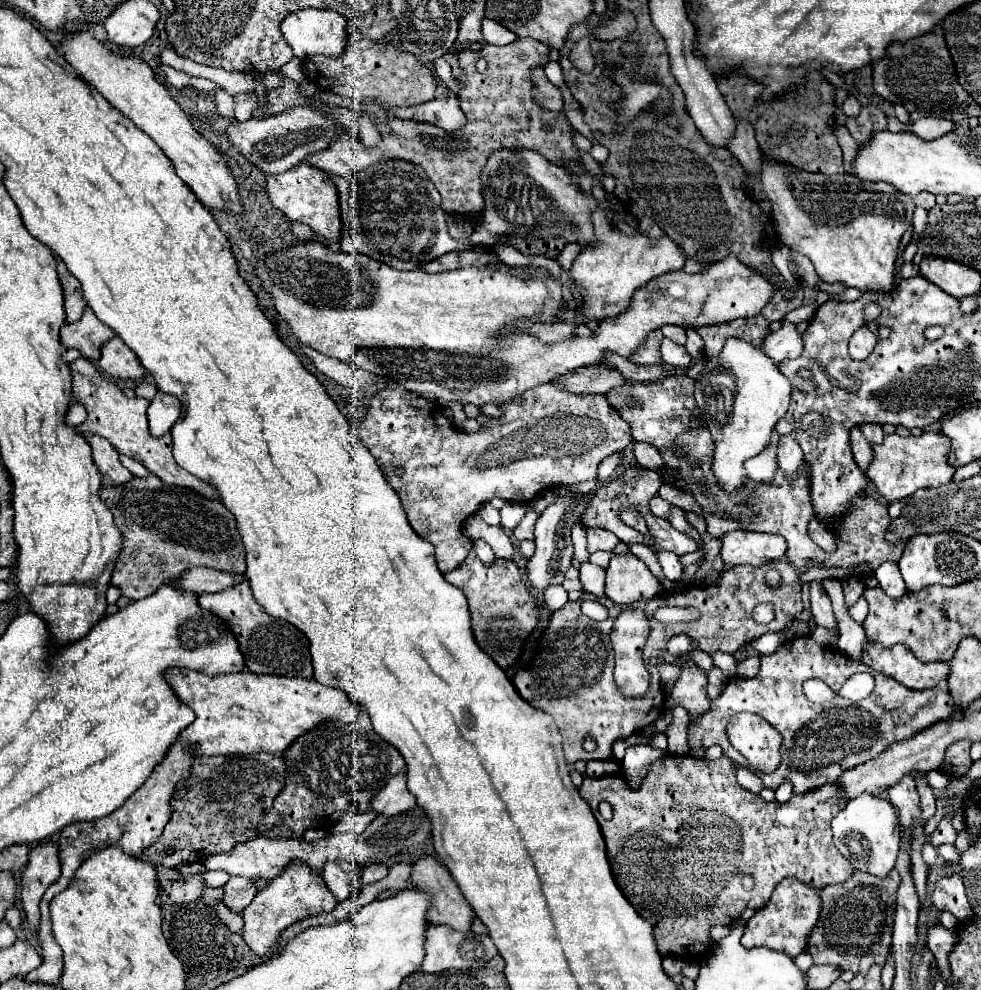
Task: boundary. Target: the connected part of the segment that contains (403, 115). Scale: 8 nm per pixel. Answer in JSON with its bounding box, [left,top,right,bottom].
[391,91,465,133]

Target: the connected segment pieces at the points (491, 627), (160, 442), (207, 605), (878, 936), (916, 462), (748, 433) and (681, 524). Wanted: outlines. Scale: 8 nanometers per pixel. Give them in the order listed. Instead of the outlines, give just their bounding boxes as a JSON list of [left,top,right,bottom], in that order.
[[443,551,541,669],[71,357,219,499],[199,581,313,677],[807,869,901,971],[865,431,955,501],[695,337,791,493],[668,505,705,559]]

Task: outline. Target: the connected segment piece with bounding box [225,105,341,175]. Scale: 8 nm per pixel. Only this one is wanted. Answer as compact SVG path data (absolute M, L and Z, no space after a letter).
M293 107L287 113L263 117L263 119L249 119L243 123L231 123L225 133L227 139L239 149L239 153L253 163L259 171L273 175L281 173L285 169L291 169L307 159L307 155L321 151L329 147L333 139L337 139L337 131L341 131L341 125L337 125L333 119L321 115L319 111L311 107Z

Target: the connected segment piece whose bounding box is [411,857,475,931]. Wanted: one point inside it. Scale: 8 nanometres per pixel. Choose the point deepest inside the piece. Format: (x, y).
(449, 908)

